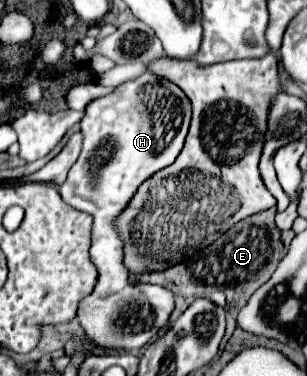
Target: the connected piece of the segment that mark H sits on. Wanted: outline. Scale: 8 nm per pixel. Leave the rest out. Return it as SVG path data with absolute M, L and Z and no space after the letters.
M144 72L140 78L118 86L114 94L90 102L80 122L84 146L58 190L64 202L94 218L90 260L98 270L98 282L92 294L78 304L78 322L98 348L138 350L158 334L174 310L174 298L168 288L132 280L124 266L124 242L114 222L140 184L178 158L188 136L190 116L190 100L176 84Z

